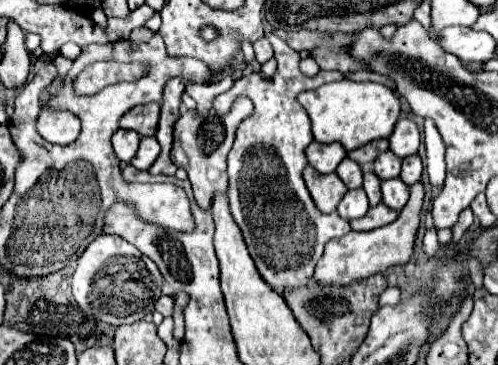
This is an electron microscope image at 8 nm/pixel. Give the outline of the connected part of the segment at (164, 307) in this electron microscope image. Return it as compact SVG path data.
M163 295L157 303L155 303L155 311L163 313L163 317L171 317L173 315L173 307L175 307L175 299L169 295Z

